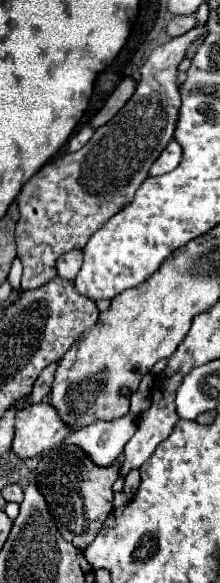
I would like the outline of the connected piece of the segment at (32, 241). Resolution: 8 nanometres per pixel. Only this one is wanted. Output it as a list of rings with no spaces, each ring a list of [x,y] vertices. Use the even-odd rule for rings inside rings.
[[[200,26],[156,48],[140,68],[136,92],[126,106],[108,124],[100,126],[84,148],[54,158],[22,186],[22,198],[20,194],[16,198],[18,208],[22,206],[16,224],[18,258],[24,264],[22,290],[52,280],[56,260],[62,254],[82,248],[106,220],[132,202],[134,192],[148,178],[150,166],[172,140],[180,108],[176,68],[192,40],[204,32],[204,26]]]

